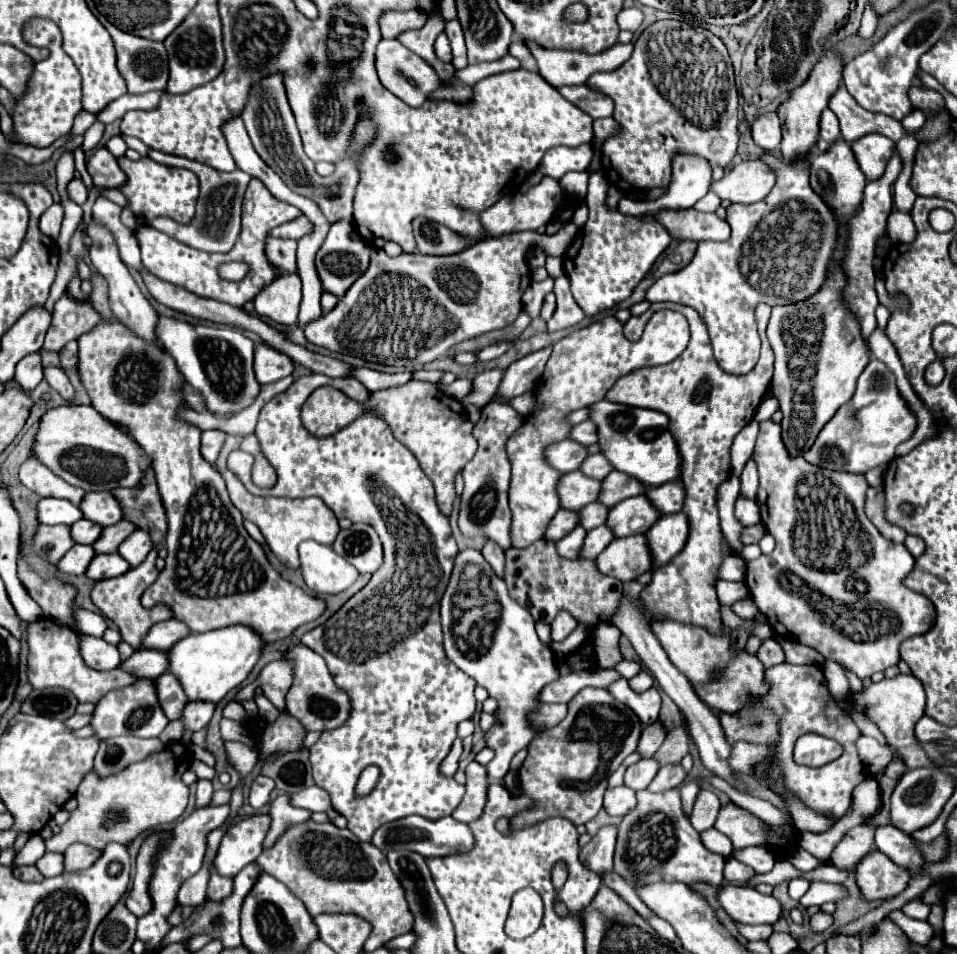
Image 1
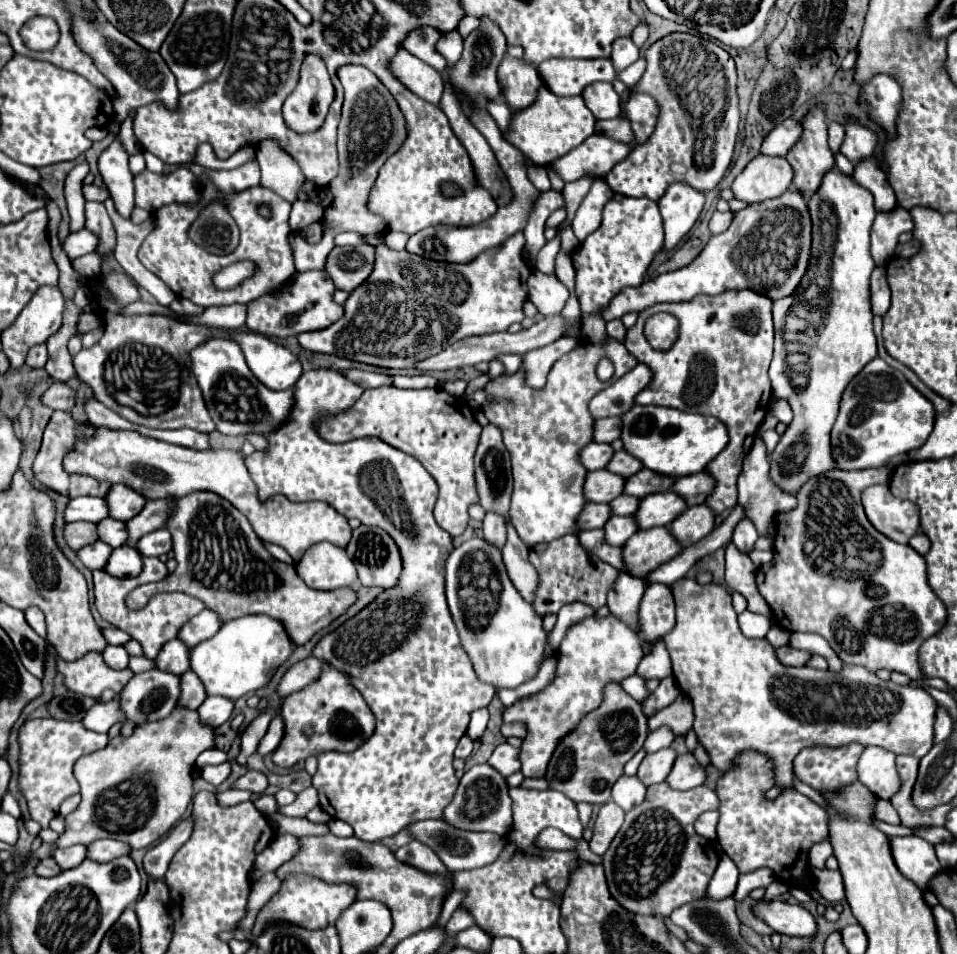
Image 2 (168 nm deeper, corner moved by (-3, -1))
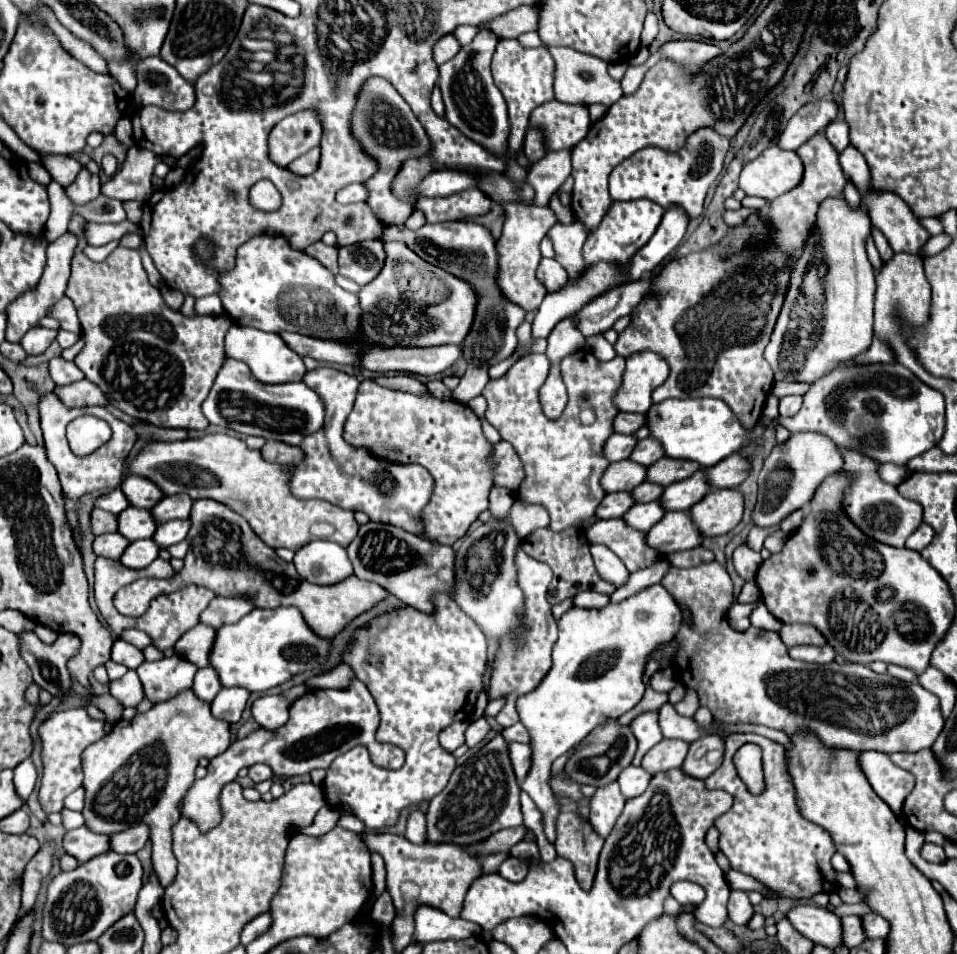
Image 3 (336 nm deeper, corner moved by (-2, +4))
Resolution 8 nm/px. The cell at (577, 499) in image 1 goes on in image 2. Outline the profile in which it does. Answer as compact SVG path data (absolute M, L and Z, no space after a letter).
M606 469L592 471L588 473L584 483L584 495L592 503L610 503L612 499L622 495L624 483L626 479L612 471L606 471Z

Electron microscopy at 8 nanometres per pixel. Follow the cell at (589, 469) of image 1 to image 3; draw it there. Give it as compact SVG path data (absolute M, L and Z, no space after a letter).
M651 438L639 440L637 446L635 446L635 450L629 456L631 462L637 462L641 466L651 466L659 458L663 458L663 450L659 450L659 446L655 446L655 442L651 442Z

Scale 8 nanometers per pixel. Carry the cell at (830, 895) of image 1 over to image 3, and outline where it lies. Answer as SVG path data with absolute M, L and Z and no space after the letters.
M729 870L725 876L727 883L731 889L742 889L745 891L758 891L763 896L768 894L769 888L765 888L761 882L756 879L737 872L736 870Z

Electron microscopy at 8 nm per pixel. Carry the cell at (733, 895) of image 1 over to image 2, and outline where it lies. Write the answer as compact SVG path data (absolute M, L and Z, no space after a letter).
M760 901L754 907L754 913L764 919L776 933L792 937L814 937L818 931L816 919L802 907L786 901Z

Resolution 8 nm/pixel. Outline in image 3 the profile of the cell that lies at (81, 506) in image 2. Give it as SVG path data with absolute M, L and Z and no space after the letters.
M115 488L115 490L111 490L107 494L101 494L101 496L95 498L95 508L107 510L111 514L119 514L127 506L129 506L129 502L123 498L123 492L119 488Z

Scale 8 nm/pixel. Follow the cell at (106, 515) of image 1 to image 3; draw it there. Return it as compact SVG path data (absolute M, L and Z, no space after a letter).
M129 476L123 480L121 490L129 502L129 506L133 508L151 508L155 506L155 502L159 502L163 498L163 492L153 484L147 482L145 478L139 476Z

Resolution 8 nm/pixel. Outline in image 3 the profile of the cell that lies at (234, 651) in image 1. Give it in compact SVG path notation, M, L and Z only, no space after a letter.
M255 608L237 624L227 624L217 630L209 664L217 672L225 688L245 688L249 692L265 692L283 684L297 672L319 666L329 650L329 640L317 638L305 624L297 608Z

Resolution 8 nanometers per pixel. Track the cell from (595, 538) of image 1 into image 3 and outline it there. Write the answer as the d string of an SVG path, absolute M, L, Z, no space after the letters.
M647 502L647 504L633 504L631 510L627 510L627 514L623 514L623 520L627 526L647 532L651 530L653 524L657 524L663 518L663 508L659 506L659 502Z

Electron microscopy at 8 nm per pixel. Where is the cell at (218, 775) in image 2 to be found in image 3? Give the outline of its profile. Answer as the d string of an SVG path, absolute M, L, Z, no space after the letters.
M351 678L349 686L343 690L333 690L333 688L321 688L313 690L311 694L301 696L295 700L289 708L289 722L275 730L257 730L249 734L243 740L231 742L231 746L215 756L209 766L207 766L207 776L201 780L195 780L195 784L189 788L185 796L185 804L181 814L195 820L203 832L211 830L213 826L219 824L221 810L219 810L219 790L237 778L237 772L245 766L253 764L267 764L273 768L275 774L281 776L299 776L307 774L313 768L327 768L333 758L349 752L355 746L371 746L375 744L375 730L379 726L379 710L369 694L367 686Z

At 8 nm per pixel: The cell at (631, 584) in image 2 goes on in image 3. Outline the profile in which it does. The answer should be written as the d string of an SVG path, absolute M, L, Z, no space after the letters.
M591 546L591 554L595 560L595 568L599 570L599 576L613 584L615 588L621 588L629 580L629 570L623 566L623 562L605 546Z

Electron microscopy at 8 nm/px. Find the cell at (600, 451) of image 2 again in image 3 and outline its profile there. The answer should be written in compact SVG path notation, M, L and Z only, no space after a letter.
M611 434L603 446L603 456L609 460L609 462L619 462L619 460L625 460L633 446L635 446L635 436L623 436L623 434Z

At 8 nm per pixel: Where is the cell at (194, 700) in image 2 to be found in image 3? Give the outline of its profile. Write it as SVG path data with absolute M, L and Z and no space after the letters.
M211 666L207 668L201 668L197 674L195 674L195 680L193 680L193 694L199 698L199 700L205 700L205 702L211 702L217 692L221 690L219 686L219 678L215 678L215 670L211 670Z

